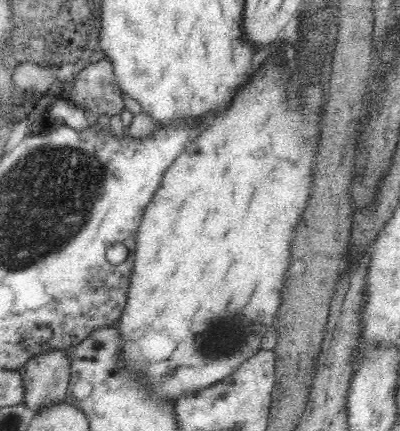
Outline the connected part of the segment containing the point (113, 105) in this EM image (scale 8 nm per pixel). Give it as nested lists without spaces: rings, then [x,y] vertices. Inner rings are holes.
[[[105,57],[74,76],[64,96],[97,115],[105,113],[110,117],[123,111],[121,89],[113,74],[113,64]]]

